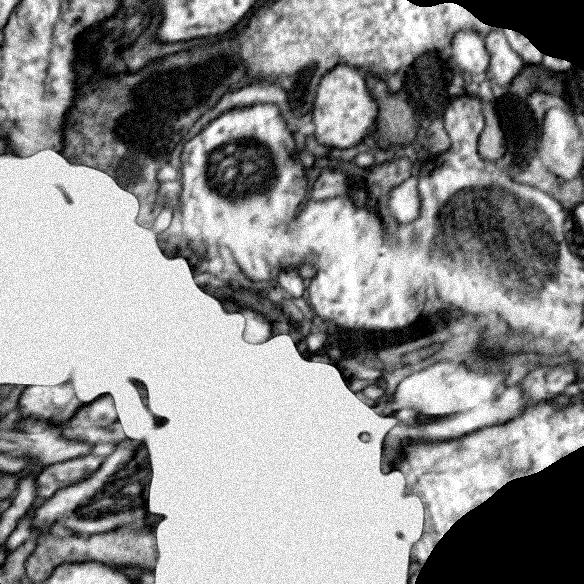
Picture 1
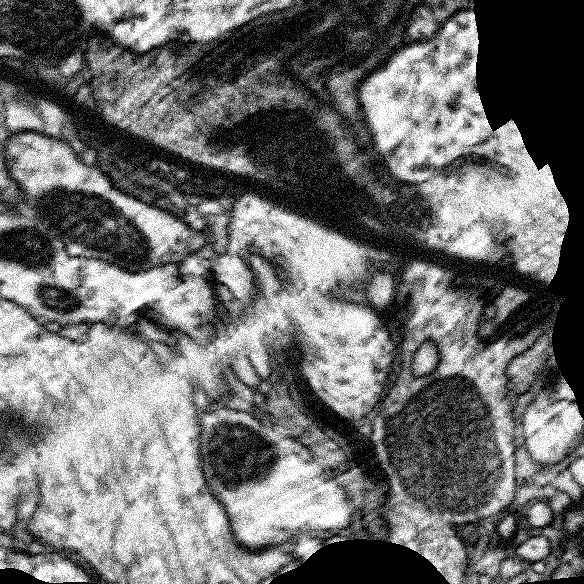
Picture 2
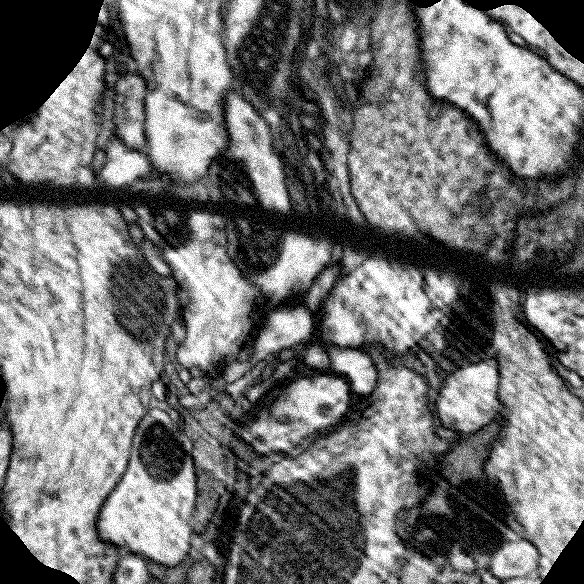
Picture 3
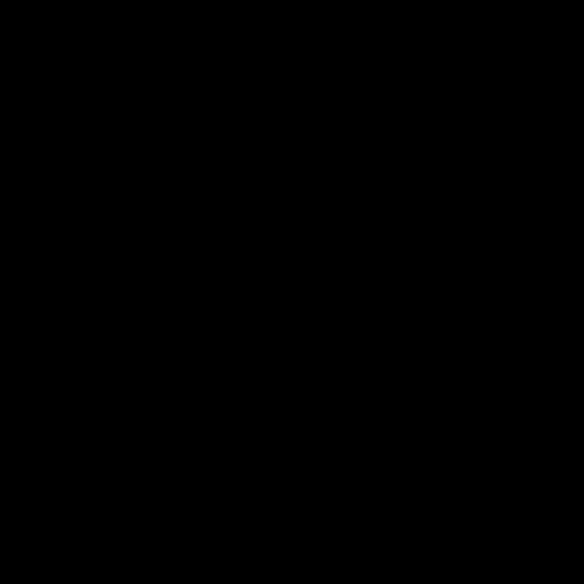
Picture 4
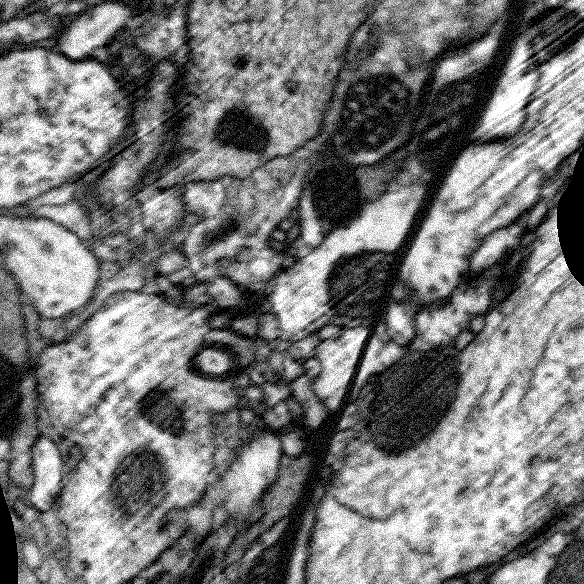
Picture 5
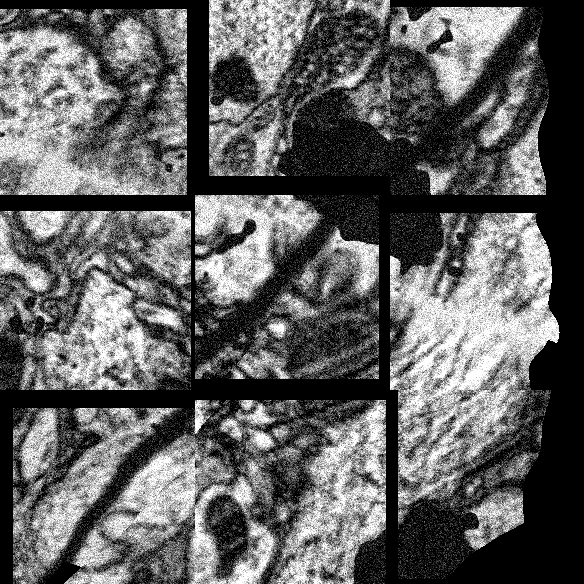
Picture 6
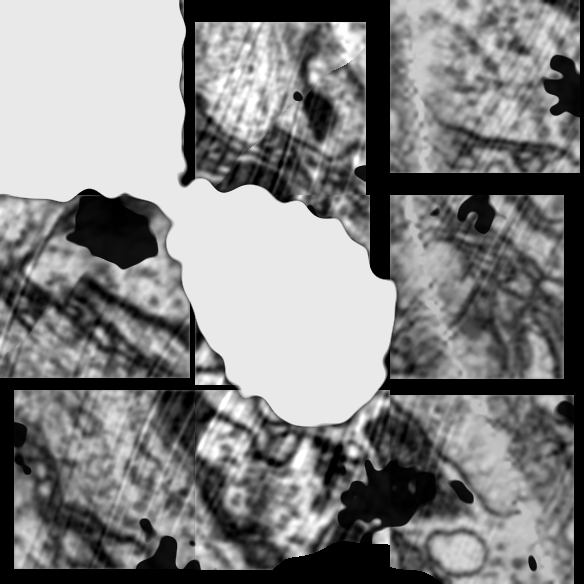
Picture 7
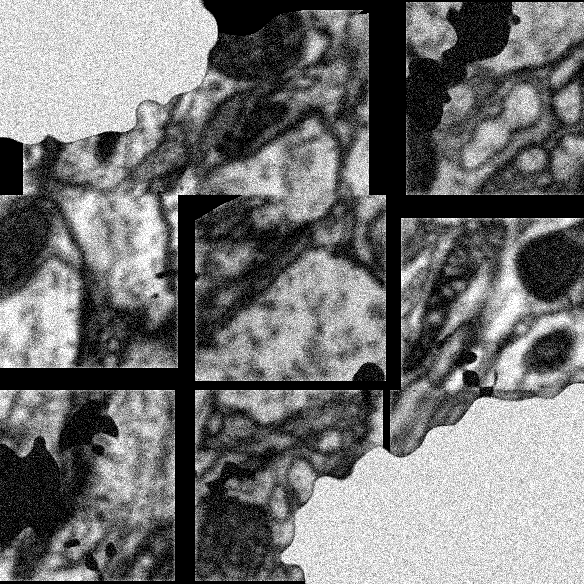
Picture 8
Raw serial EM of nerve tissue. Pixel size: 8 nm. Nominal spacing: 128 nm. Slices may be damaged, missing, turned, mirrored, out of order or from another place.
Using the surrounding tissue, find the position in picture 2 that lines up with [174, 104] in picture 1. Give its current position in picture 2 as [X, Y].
[304, 168]

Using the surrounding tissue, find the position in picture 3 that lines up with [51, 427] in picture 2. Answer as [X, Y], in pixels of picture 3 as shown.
[54, 274]

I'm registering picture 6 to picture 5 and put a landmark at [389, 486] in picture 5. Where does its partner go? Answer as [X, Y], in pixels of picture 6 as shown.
[337, 461]

